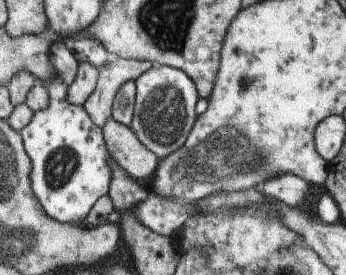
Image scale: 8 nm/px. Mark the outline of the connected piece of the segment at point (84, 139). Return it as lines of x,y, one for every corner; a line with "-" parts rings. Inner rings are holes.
64,42
51,44
49,60
57,72
51,80
41,83
49,92
49,106
35,112
31,122
19,134
31,162
31,190
43,212
61,224
74,222
75,225
83,222
91,214
91,208
108,194
111,183
110,155
102,128
93,124
84,106
73,106
67,102
67,88
75,80
79,69
69,45

